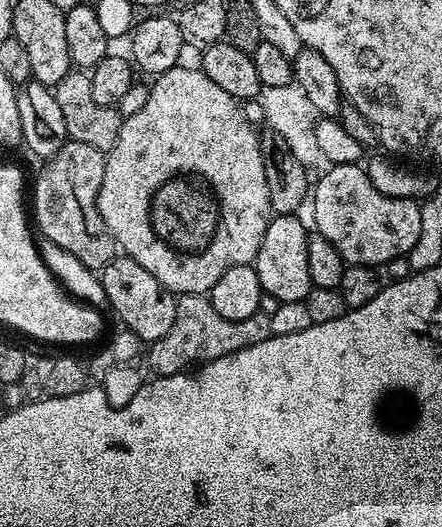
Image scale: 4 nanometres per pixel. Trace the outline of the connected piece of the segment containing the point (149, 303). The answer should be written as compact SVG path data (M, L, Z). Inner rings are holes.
M124 253L118 254L117 258L101 268L99 276L103 289L106 290L108 310L113 310L121 318L119 323L122 328L137 334L149 345L163 337L167 329L171 329L177 308L174 292L166 289L155 277L151 277L151 273L147 273L147 269L139 265L139 261Z

